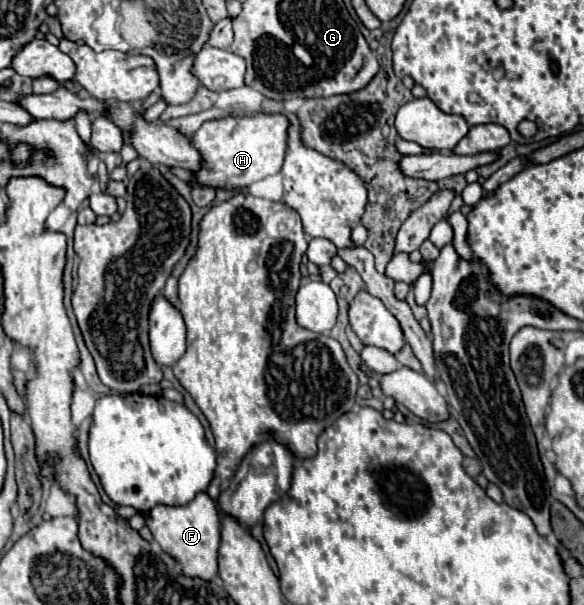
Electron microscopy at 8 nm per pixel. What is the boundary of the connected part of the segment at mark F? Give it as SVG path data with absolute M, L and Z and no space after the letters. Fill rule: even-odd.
M204 491L198 493L190 503L180 507L156 505L148 511L146 525L150 527L158 545L184 567L184 575L212 579L218 573L220 517L216 511L216 503Z

